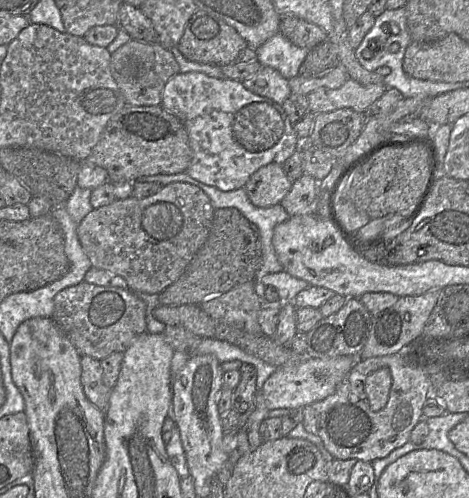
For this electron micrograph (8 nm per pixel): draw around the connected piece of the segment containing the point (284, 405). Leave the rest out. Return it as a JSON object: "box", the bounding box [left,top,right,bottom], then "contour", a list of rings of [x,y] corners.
{"box":[262,356,357,410],"contour":[[[338,356],[330,359],[306,358],[284,365],[265,381],[262,392],[266,407],[271,410],[302,410],[305,406],[321,401],[333,394],[337,385],[357,363],[356,356]]]}

